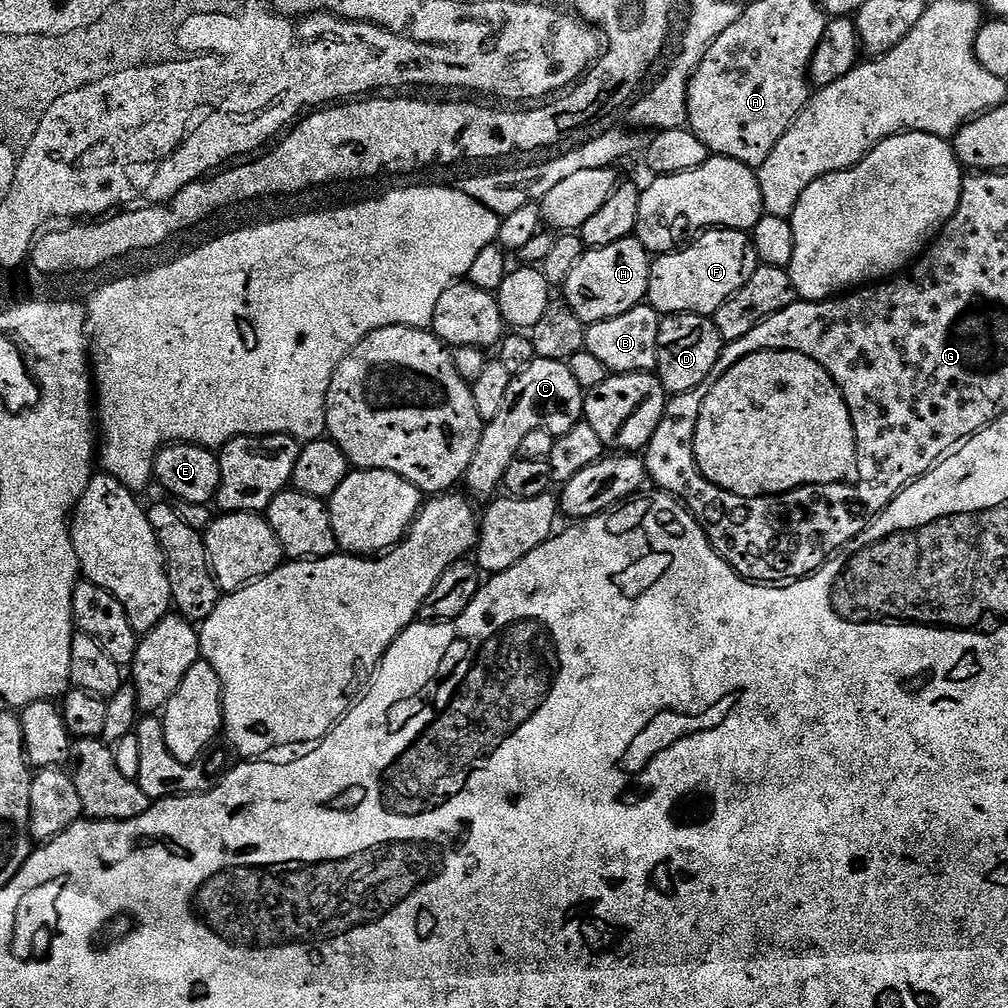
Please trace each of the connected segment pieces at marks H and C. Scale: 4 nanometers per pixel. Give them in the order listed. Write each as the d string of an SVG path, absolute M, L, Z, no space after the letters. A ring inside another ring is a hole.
M635 235L622 238L618 242L610 242L610 246L589 248L578 266L570 270L570 278L566 278L562 286L563 299L585 325L618 318L618 314L626 314L626 310L645 303L651 269L649 249Z
M538 358L526 370L515 373L510 390L506 390L502 407L493 420L485 423L478 450L474 450L474 458L470 458L468 472L462 481L463 487L468 487L467 495L476 502L488 502L497 495L510 462L514 462L520 455L522 438L526 438L526 434L544 428L557 437L574 430L574 426L584 419L584 394L585 389L574 382L574 374L570 374L567 363L562 360Z

